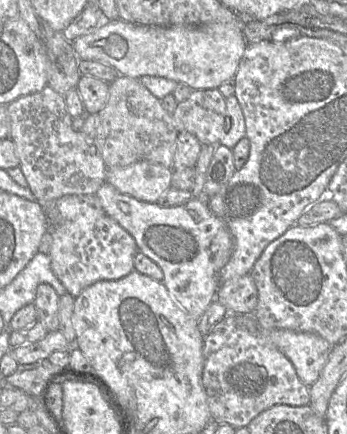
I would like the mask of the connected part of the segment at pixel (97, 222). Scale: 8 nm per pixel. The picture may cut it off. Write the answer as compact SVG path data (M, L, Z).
M66 195L43 204L52 244L48 255L54 275L74 298L102 280L118 280L134 270L138 248L133 237L103 209L96 195Z

